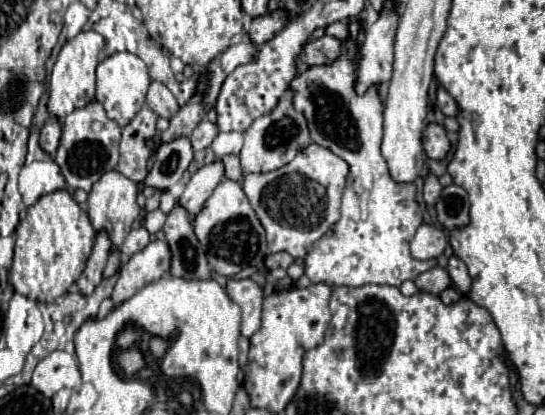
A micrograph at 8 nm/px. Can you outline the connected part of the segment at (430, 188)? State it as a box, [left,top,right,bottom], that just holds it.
[423,172,441,206]

